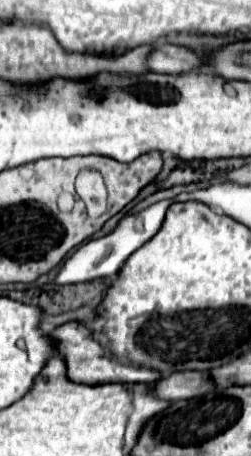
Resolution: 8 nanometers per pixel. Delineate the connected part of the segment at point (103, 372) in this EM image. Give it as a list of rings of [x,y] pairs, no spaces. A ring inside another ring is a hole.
[[[67,322],[63,326],[57,326],[53,332],[53,338],[57,338],[57,354],[65,358],[65,366],[69,366],[69,380],[75,382],[85,382],[85,384],[105,384],[105,382],[141,382],[141,384],[151,384],[159,380],[159,372],[149,370],[149,368],[139,368],[131,364],[119,364],[113,362],[111,358],[103,356],[103,348],[99,342],[91,338],[91,332],[77,322]]]

